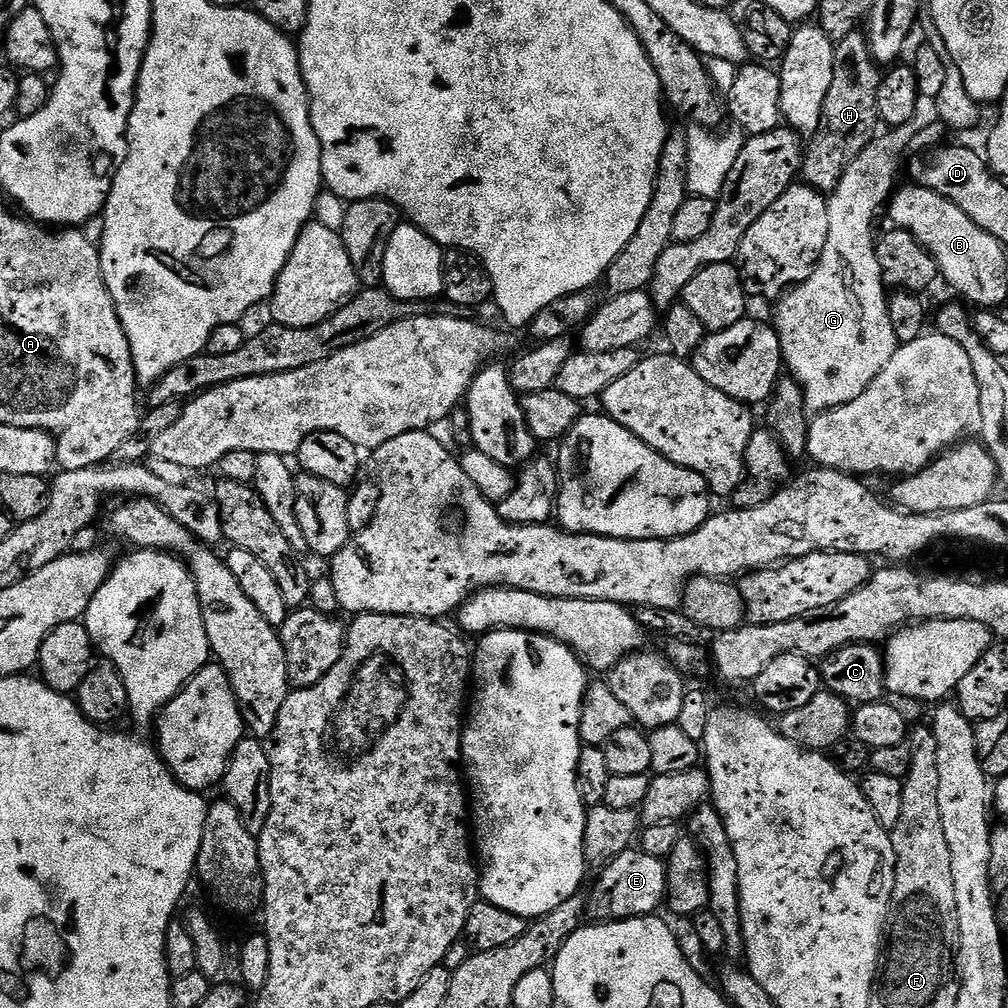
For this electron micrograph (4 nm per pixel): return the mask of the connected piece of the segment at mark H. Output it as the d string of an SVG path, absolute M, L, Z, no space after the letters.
M857 30L846 34L835 45L834 79L830 81L830 90L826 90L826 102L822 110L822 122L818 130L811 133L804 148L802 165L803 183L809 184L825 194L831 194L838 186L846 166L862 154L862 150L877 135L878 86L882 75L881 65L877 64L868 45L867 35Z

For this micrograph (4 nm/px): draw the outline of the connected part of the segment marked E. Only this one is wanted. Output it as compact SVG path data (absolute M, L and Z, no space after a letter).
M639 850L623 852L612 863L599 869L600 877L592 888L592 897L586 900L586 912L593 921L607 922L609 920L628 920L631 916L651 916L657 911L656 907L663 905L668 891L668 865L658 858L650 858L650 854Z

